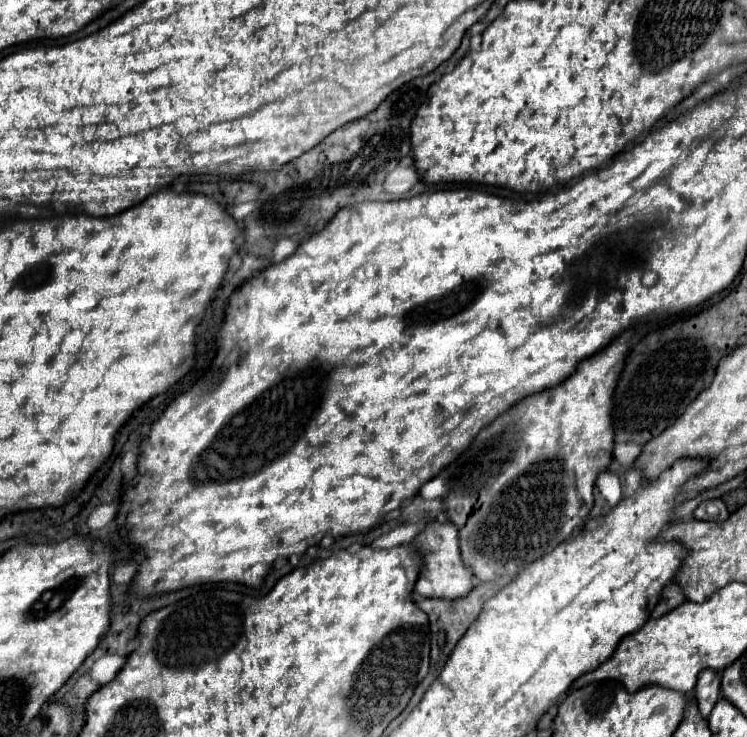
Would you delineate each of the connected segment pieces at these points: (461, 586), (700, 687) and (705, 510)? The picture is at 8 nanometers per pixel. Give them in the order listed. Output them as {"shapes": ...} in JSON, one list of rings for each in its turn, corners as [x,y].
{"shapes":[[[[447,520],[447,522],[429,522],[423,526],[423,530],[415,536],[417,552],[421,552],[421,572],[415,582],[415,592],[421,594],[423,598],[461,598],[467,596],[469,590],[473,588],[473,572],[463,564],[461,552],[459,552],[459,540],[457,540],[457,528]]],[[[707,668],[699,674],[697,686],[695,686],[695,700],[697,700],[699,712],[707,718],[719,698],[721,698],[721,676],[719,672]]],[[[713,498],[713,500],[703,500],[697,506],[695,518],[697,520],[715,520],[715,522],[721,522],[721,520],[729,518],[729,512],[727,512],[725,502],[721,498]]]]}

